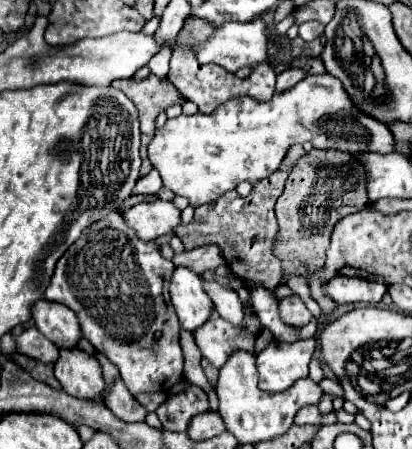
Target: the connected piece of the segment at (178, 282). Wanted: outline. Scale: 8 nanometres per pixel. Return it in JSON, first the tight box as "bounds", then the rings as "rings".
{"bounds":[171,266,213,334],"rings":[[[177,266],[173,272],[171,302],[181,328],[191,334],[203,326],[213,312],[213,302],[209,302],[209,296],[201,290],[201,278],[185,266]]]}

